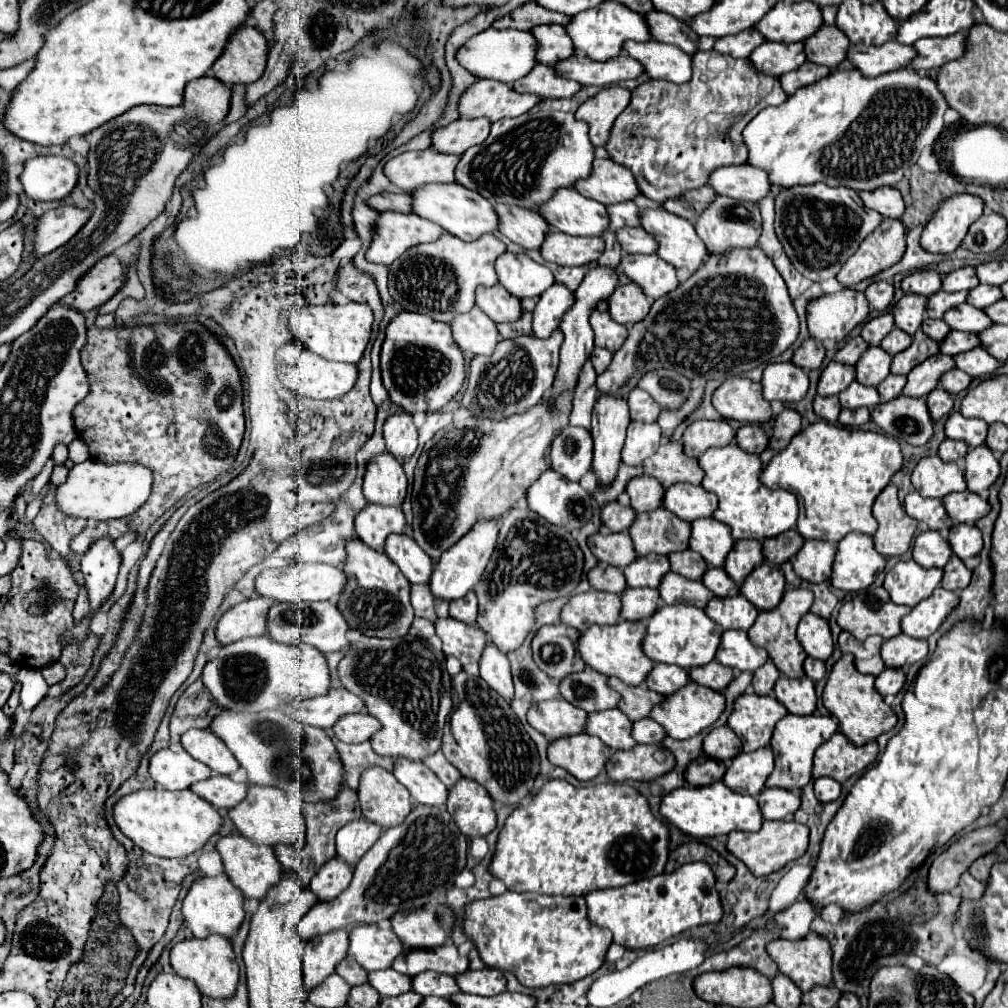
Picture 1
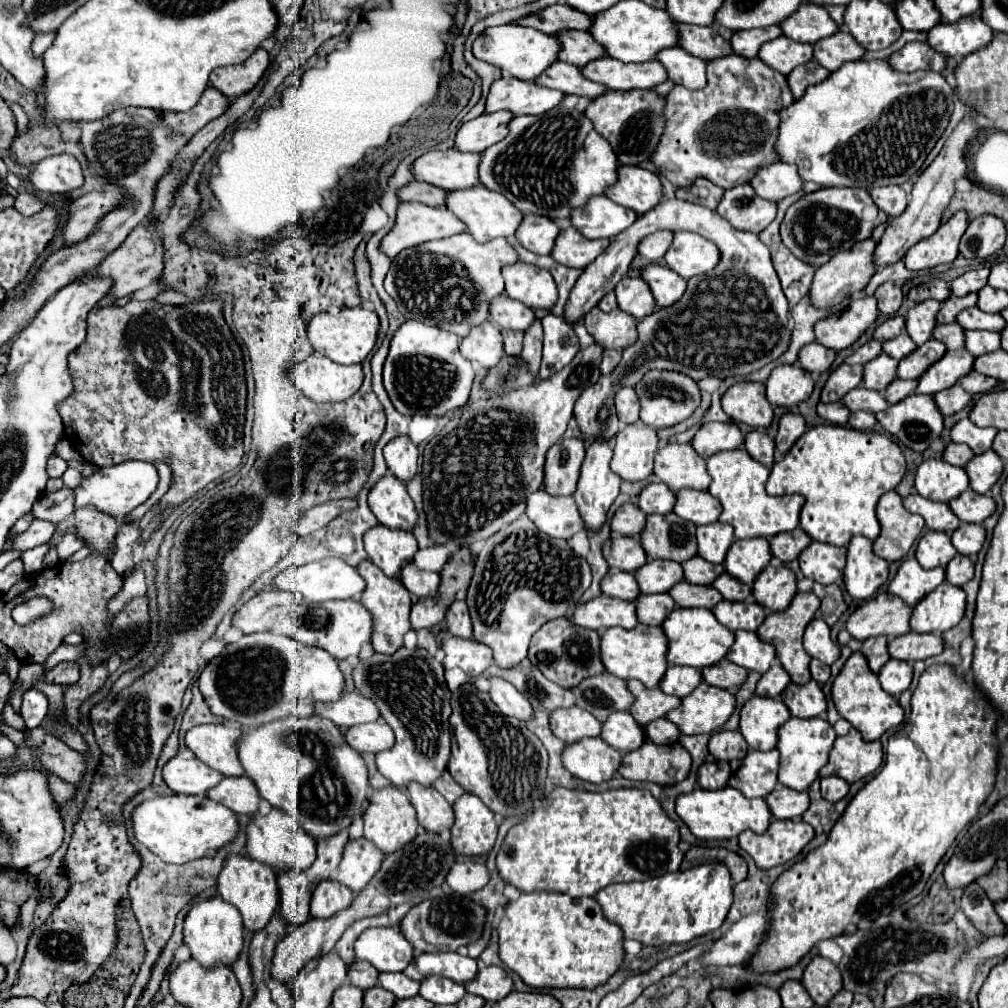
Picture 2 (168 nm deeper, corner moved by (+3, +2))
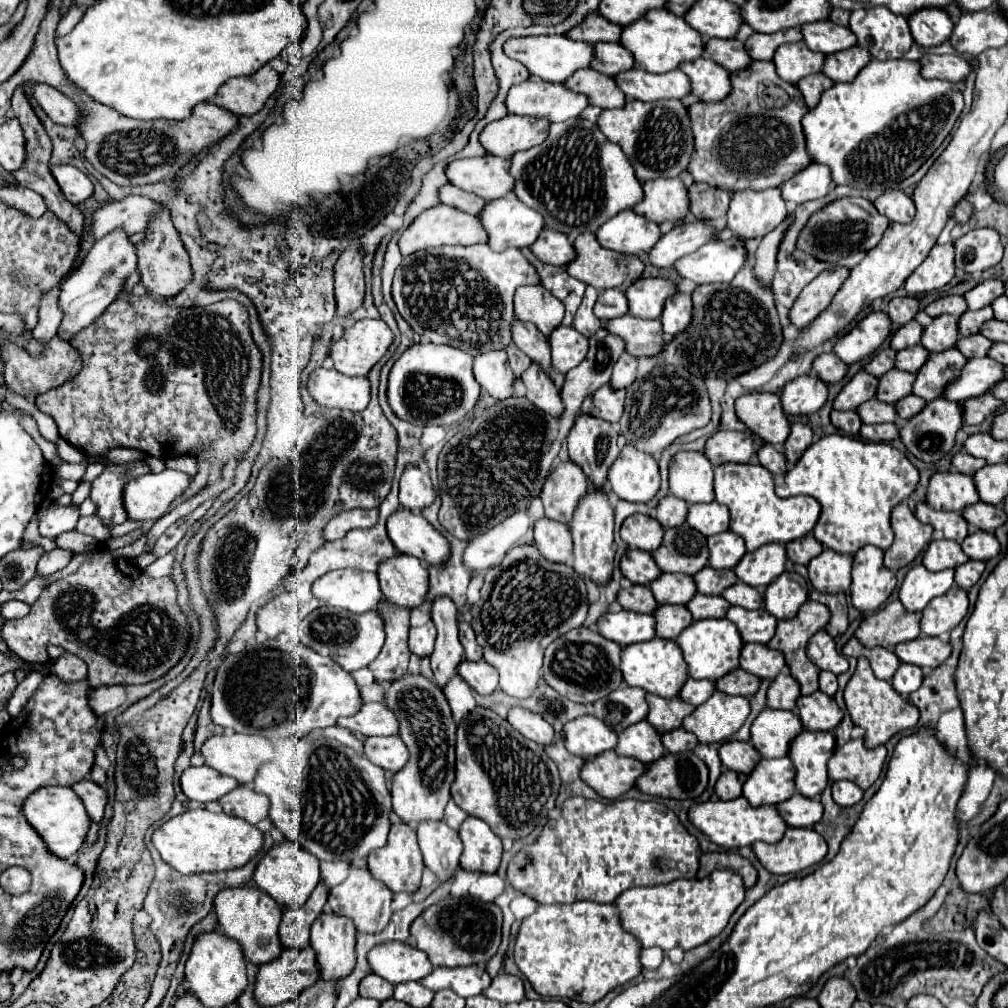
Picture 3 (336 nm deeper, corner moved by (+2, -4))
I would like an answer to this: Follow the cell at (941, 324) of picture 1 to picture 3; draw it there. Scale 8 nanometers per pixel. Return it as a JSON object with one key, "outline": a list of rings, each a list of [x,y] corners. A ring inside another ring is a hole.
{"outline":[[[981,334],[967,336],[957,342],[957,350],[961,350],[961,354],[965,358],[985,358],[991,346],[993,346],[993,340],[981,336]]]}

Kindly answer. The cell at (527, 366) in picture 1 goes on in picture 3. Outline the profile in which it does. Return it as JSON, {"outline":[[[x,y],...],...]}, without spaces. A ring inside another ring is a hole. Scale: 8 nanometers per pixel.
{"outline":[[[559,326],[553,330],[553,336],[549,338],[551,344],[551,356],[553,364],[557,364],[557,372],[565,374],[577,364],[583,362],[587,354],[587,338],[579,334],[571,326]]]}

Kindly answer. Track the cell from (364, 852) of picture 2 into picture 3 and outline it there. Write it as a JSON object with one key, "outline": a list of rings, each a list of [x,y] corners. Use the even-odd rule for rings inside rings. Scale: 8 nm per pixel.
{"outline":[[[351,868],[349,876],[329,894],[329,904],[331,904],[333,912],[337,916],[351,918],[357,934],[381,932],[389,924],[391,914],[393,914],[391,900],[393,900],[393,894],[389,892],[389,888],[385,888],[385,884],[377,884],[377,880],[373,880],[373,876],[369,876],[369,870],[359,870],[359,868]]]}

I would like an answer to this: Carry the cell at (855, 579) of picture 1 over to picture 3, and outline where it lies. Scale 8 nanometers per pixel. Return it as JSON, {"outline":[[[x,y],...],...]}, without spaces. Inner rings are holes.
{"outline":[[[865,546],[855,554],[851,600],[861,612],[877,612],[895,588],[895,572],[883,566],[883,550]]]}

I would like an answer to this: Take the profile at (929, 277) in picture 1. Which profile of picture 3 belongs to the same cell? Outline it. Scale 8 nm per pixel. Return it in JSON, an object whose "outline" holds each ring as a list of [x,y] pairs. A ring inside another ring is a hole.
{"outline":[[[947,296],[947,298],[941,298],[933,304],[929,304],[925,308],[925,312],[931,316],[931,318],[937,318],[941,314],[953,314],[953,316],[963,316],[967,312],[967,302],[963,296]]]}

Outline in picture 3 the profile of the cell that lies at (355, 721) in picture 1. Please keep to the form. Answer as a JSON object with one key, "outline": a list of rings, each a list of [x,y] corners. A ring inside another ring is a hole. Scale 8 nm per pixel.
{"outline":[[[399,736],[367,738],[365,754],[369,756],[371,762],[375,762],[377,766],[381,766],[393,774],[399,772],[409,762],[409,750]]]}

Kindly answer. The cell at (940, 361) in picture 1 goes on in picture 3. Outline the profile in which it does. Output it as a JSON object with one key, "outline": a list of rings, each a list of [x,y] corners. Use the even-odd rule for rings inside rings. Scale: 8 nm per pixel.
{"outline":[[[993,358],[969,360],[965,368],[965,376],[945,392],[947,400],[969,400],[991,392],[991,388],[1005,380],[1005,366],[995,362]]]}

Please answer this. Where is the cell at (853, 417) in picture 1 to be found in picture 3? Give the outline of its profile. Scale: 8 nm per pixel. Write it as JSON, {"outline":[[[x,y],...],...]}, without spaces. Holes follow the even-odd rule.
{"outline":[[[863,424],[861,436],[871,442],[889,442],[899,438],[899,424]]]}

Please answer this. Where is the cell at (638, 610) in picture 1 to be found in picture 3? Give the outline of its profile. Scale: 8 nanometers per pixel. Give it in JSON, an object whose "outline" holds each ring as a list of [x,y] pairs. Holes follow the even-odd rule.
{"outline":[[[659,606],[653,616],[657,620],[657,636],[667,640],[675,640],[693,622],[693,616],[685,606]]]}

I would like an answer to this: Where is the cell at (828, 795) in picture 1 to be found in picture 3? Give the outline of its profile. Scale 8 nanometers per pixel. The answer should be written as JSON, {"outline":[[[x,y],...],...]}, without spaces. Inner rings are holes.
{"outline":[[[841,780],[833,784],[833,800],[839,806],[853,806],[863,798],[863,790],[851,782],[851,780]]]}

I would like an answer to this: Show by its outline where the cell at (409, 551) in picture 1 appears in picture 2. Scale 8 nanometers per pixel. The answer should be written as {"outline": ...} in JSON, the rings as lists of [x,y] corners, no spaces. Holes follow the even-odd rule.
{"outline":[[[408,562],[402,570],[400,570],[400,580],[406,586],[408,592],[416,594],[416,596],[430,596],[436,592],[438,584],[440,584],[440,574],[438,572],[428,572],[428,570],[420,570],[414,562]]]}

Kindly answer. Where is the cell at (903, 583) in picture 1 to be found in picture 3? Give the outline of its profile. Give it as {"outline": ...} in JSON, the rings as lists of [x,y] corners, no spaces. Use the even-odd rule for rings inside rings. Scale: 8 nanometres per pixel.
{"outline":[[[923,564],[913,566],[899,590],[899,600],[909,612],[921,612],[929,600],[945,594],[953,586],[953,570],[929,572]]]}

